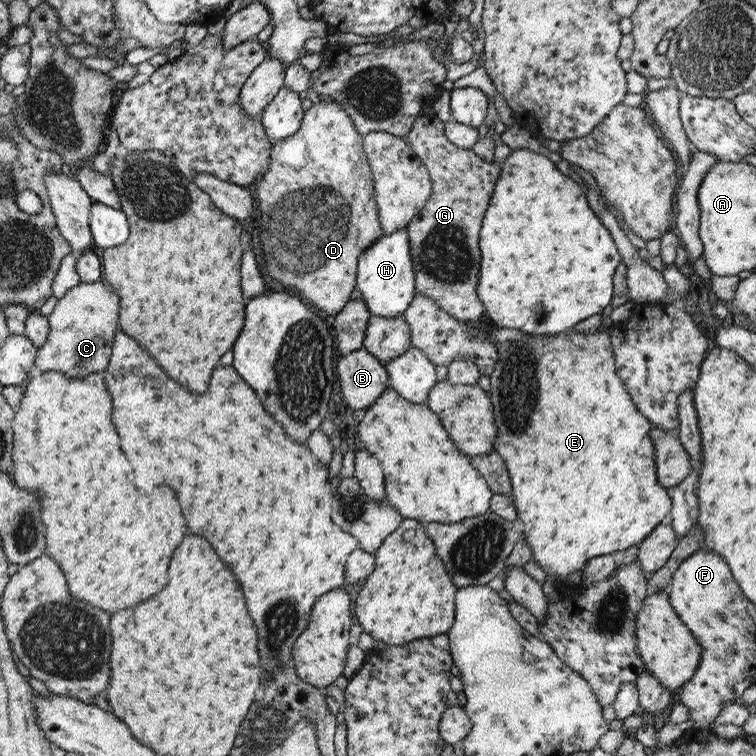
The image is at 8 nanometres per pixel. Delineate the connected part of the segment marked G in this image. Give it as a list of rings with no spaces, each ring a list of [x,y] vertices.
[[[427,112],[417,116],[403,139],[426,166],[431,192],[423,208],[406,224],[415,293],[429,296],[439,309],[457,321],[475,322],[484,315],[475,286],[479,274],[477,240],[501,165],[485,162],[471,149],[453,146],[443,134],[443,122]]]

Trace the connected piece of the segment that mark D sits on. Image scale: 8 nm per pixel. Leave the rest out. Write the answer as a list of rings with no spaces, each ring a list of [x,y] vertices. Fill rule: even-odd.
[[[324,97],[320,102],[311,104],[310,108],[302,115],[297,132],[289,138],[283,138],[281,141],[272,143],[269,151],[269,167],[263,175],[257,178],[251,188],[255,206],[259,208],[259,214],[261,214],[259,216],[261,218],[261,225],[259,226],[259,250],[261,250],[259,270],[263,270],[263,278],[267,278],[267,282],[275,282],[275,286],[279,286],[279,290],[287,290],[287,294],[295,294],[295,298],[299,298],[299,302],[303,302],[305,306],[311,306],[311,311],[314,311],[315,314],[322,314],[323,319],[331,318],[343,309],[343,305],[349,300],[349,294],[355,288],[359,255],[383,235],[378,222],[373,178],[371,178],[371,170],[367,164],[367,156],[363,152],[363,135],[355,130],[351,118],[347,117],[347,114],[340,107],[335,100]]]

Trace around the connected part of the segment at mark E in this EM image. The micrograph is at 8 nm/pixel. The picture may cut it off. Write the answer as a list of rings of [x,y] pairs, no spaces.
[[[608,330],[604,332],[581,335],[571,331],[557,336],[535,336],[526,333],[523,339],[497,344],[497,360],[489,376],[490,389],[488,396],[492,404],[493,418],[497,428],[492,451],[497,453],[506,467],[511,480],[511,500],[517,512],[515,523],[531,550],[531,560],[541,566],[547,578],[553,582],[569,578],[572,583],[583,570],[585,562],[595,556],[610,555],[611,552],[625,550],[639,544],[659,523],[666,521],[671,502],[669,495],[656,479],[654,466],[653,442],[649,438],[652,423],[635,408],[633,400],[625,391],[625,386],[615,372],[615,361],[608,342]]]

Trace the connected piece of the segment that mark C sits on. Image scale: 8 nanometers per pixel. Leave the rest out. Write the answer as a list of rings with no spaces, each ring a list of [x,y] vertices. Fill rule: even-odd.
[[[79,282],[77,286],[65,291],[65,294],[57,299],[53,312],[46,316],[49,333],[45,343],[36,350],[35,373],[56,371],[67,379],[83,379],[94,373],[103,373],[110,357],[114,332],[118,329],[118,308],[119,296],[107,282]]]

